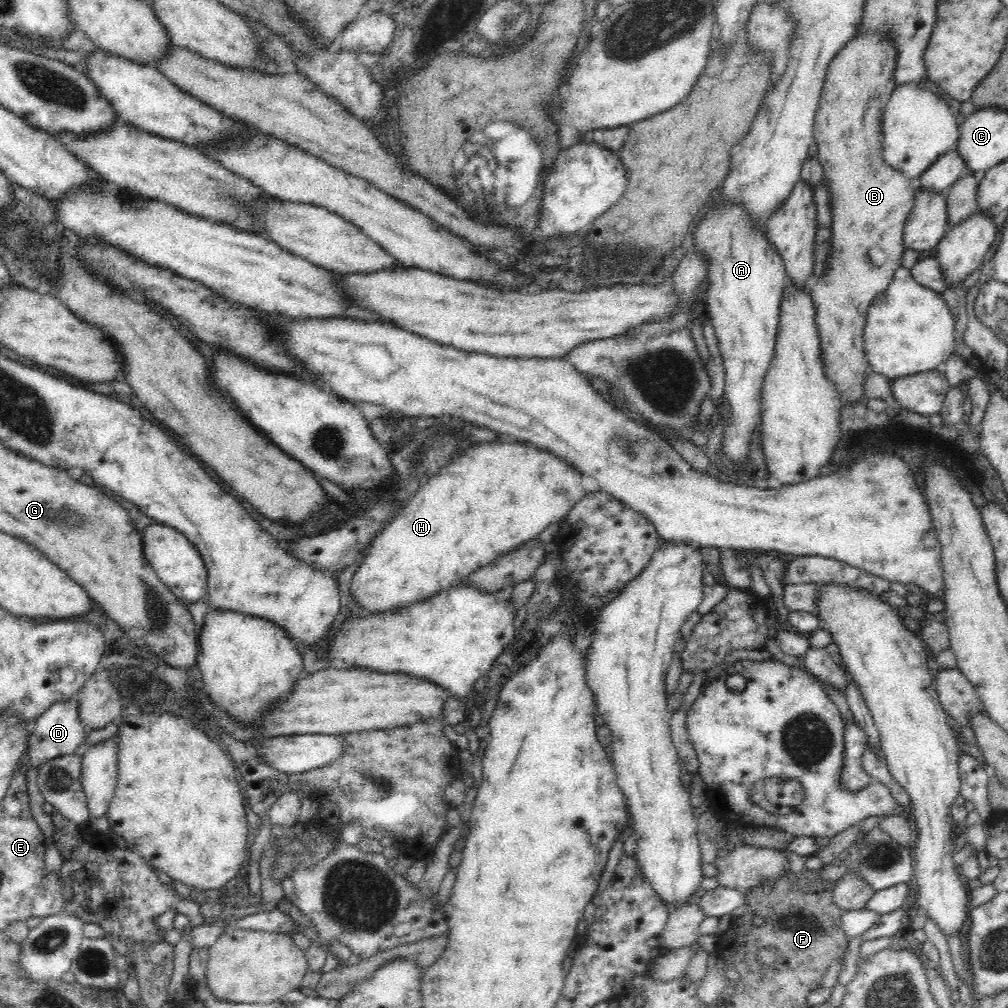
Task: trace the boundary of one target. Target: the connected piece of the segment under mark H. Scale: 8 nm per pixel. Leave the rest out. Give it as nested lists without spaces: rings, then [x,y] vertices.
[[[512,439],[512,442],[504,442],[504,444],[481,444],[474,445],[466,450],[460,450],[460,453],[454,456],[445,467],[440,467],[440,470],[433,477],[430,477],[426,484],[419,486],[414,498],[408,501],[408,504],[400,509],[394,518],[379,532],[378,536],[372,540],[372,544],[365,552],[364,562],[358,566],[356,574],[350,580],[350,588],[348,589],[350,589],[350,595],[352,595],[354,603],[360,607],[361,614],[379,615],[380,613],[403,609],[416,601],[434,596],[452,585],[464,582],[468,575],[475,573],[485,564],[491,563],[497,556],[518,548],[520,544],[524,544],[532,538],[537,538],[538,534],[549,524],[554,524],[562,517],[566,517],[575,503],[588,494],[580,485],[581,475],[574,466],[558,459],[549,451],[536,448],[525,442],[514,442],[514,439]]]

